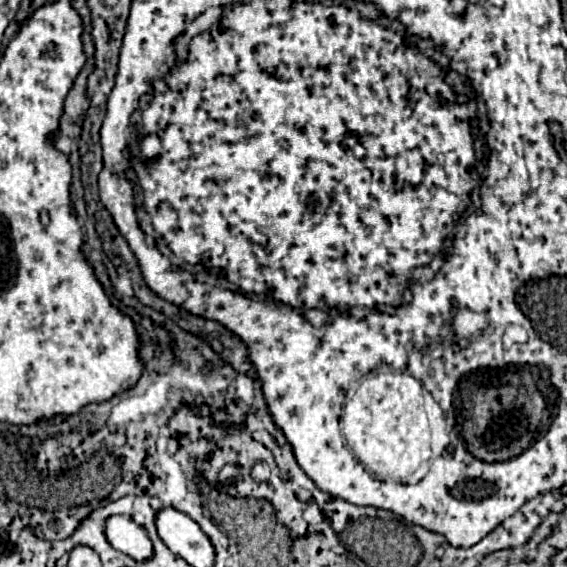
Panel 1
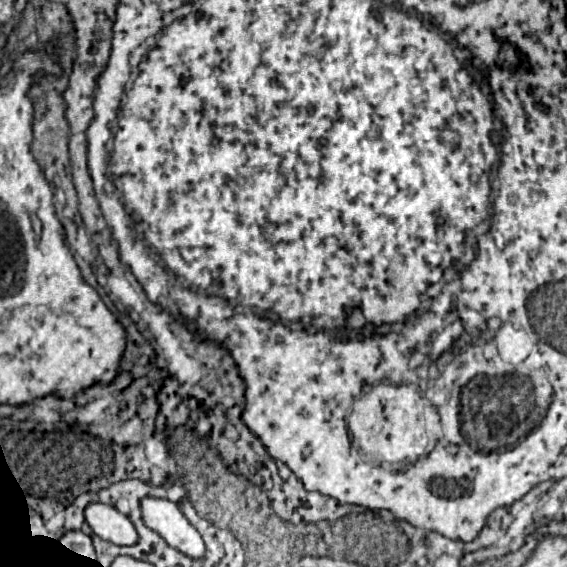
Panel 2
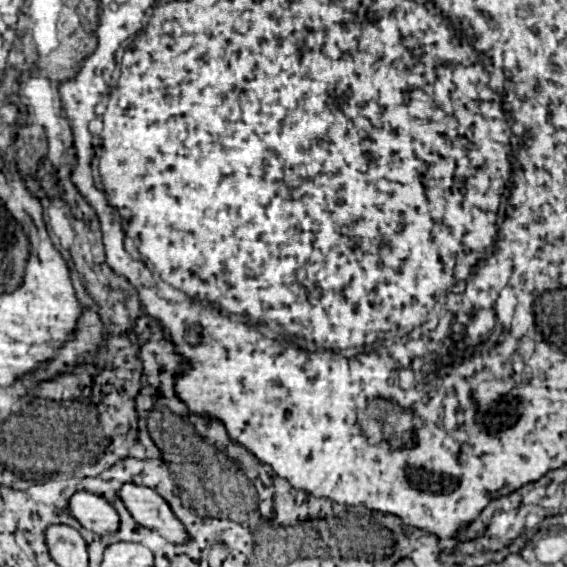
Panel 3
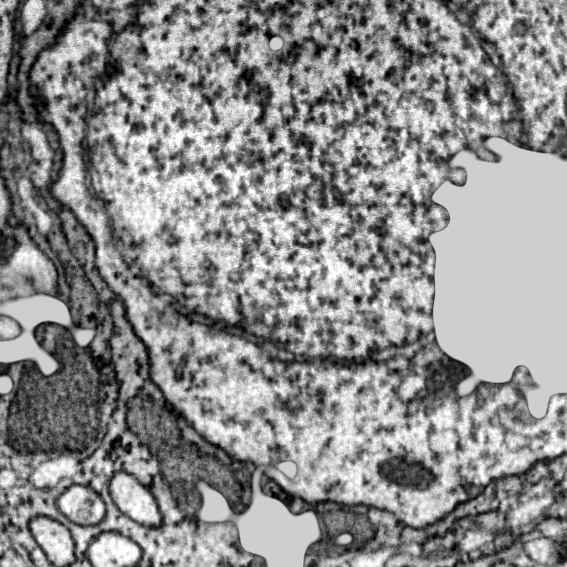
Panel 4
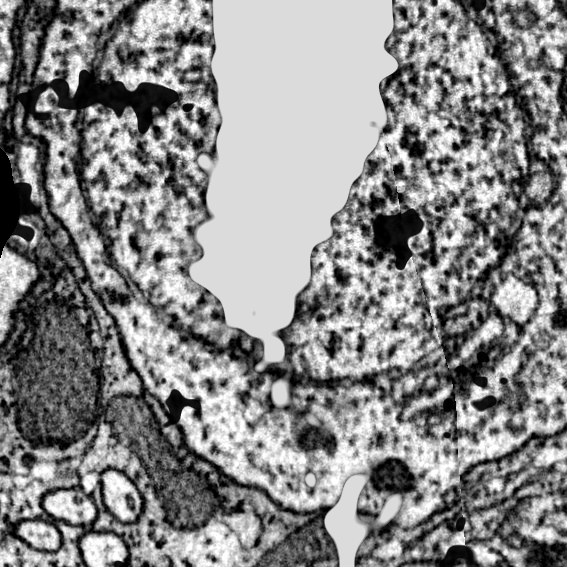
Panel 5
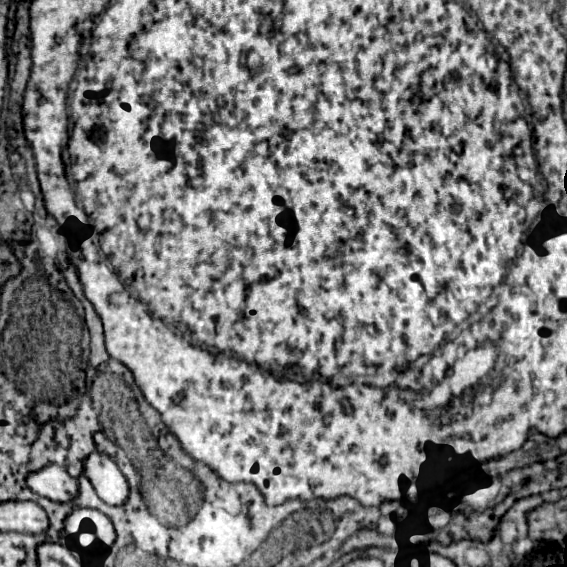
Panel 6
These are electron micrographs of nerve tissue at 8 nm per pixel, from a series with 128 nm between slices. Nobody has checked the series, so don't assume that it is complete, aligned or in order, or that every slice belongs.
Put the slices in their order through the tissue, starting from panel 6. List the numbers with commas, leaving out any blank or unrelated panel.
6, 5, 4, 3, 2, 1

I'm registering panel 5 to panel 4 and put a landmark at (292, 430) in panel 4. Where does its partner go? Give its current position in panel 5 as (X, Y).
(294, 439)

